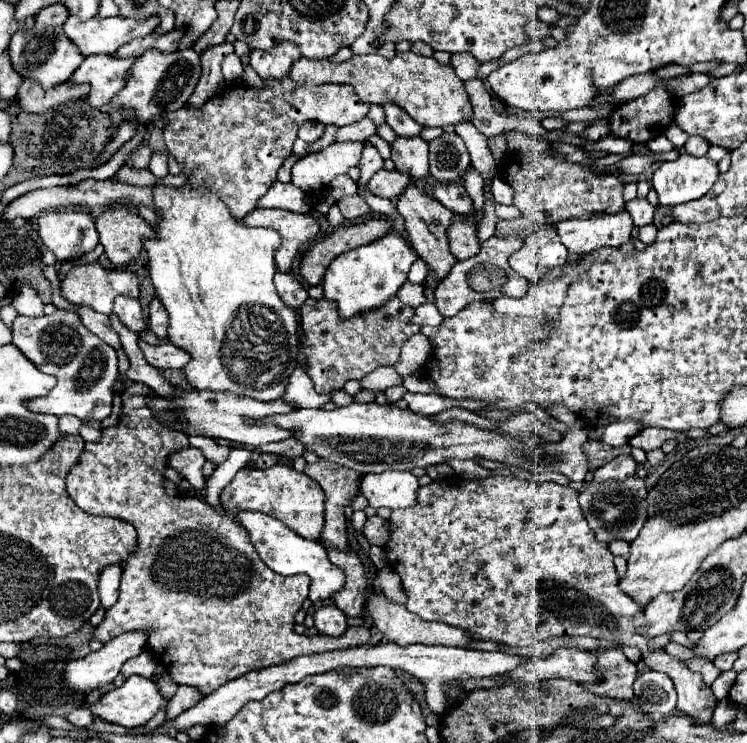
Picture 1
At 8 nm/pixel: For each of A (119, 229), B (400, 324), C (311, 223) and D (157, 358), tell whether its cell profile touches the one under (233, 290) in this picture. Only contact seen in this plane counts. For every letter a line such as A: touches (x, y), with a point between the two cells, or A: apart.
A: touches (148, 238)
B: touches (298, 329)
C: touches (272, 229)
D: touches (181, 349)

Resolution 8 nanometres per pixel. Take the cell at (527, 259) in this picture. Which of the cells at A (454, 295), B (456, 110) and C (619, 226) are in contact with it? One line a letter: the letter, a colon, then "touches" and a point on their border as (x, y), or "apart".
A: touches (511, 266)
B: apart
C: touches (560, 239)

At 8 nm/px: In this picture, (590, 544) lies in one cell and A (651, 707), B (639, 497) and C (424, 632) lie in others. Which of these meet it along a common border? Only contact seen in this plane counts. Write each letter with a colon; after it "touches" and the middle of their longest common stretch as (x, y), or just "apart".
A: touches (671, 681)
B: touches (587, 522)
C: touches (439, 621)

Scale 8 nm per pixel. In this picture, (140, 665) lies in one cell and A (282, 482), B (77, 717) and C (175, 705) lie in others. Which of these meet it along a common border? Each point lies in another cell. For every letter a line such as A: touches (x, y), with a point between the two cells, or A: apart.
A: touches (153, 655)
B: apart
C: apart

